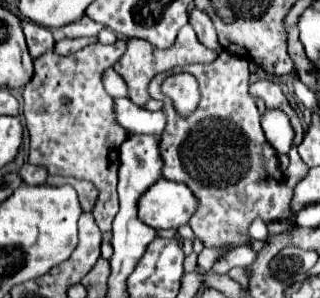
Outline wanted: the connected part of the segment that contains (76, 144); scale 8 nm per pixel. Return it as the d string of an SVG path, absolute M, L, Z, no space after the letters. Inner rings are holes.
M117 39L113 45L91 43L67 57L47 51L37 57L33 79L25 85L23 93L23 115L31 139L29 161L33 165L47 167L49 175L91 181L99 191L99 199L93 207L93 217L101 231L111 231L111 221L119 211L119 147L129 137L129 133L113 121L113 99L103 89L101 73L117 63L123 53L123 39ZM99 95L107 95L107 99L101 99Z

